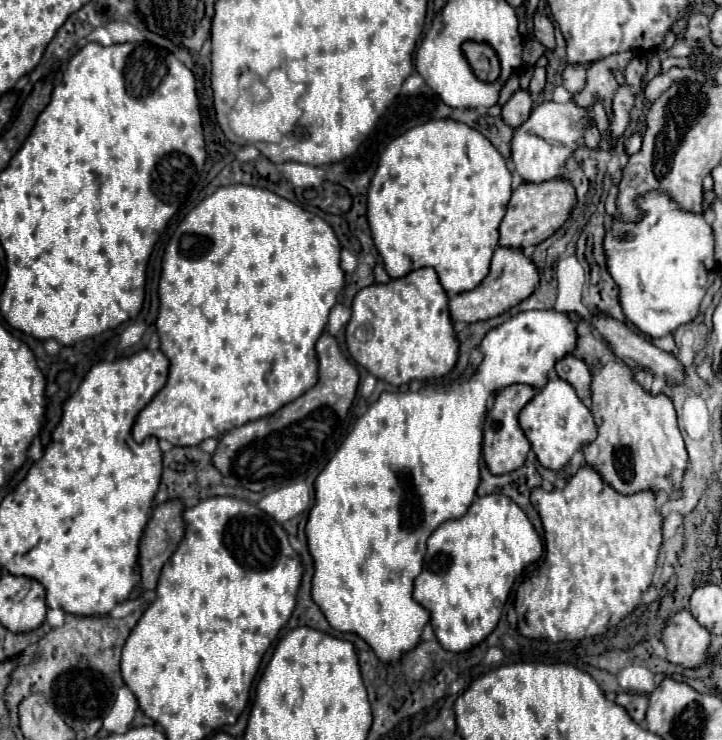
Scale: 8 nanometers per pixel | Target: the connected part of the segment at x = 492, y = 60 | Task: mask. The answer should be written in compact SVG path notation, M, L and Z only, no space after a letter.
M465 42L463 52L475 76L485 82L495 82L499 76L499 60L495 50L485 42Z

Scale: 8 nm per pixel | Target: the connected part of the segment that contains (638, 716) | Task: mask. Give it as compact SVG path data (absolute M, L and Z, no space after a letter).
M619 692L615 702L617 702L619 706L623 706L637 724L641 724L641 722L645 720L645 712L647 712L647 696L645 696L645 694Z

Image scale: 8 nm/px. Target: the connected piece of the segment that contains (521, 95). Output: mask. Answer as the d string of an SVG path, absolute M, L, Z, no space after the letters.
M517 90L513 92L513 96L507 100L507 104L503 106L503 120L517 128L521 126L529 114L531 114L531 106L533 106L533 98L531 98L531 92L527 90Z

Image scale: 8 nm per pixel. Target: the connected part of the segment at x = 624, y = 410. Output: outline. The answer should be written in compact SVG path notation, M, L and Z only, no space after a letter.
M609 360L593 366L591 412L597 424L597 438L583 446L585 462L591 464L607 484L621 494L641 490L667 490L677 498L681 476L687 468L687 450L677 426L675 408L669 396L649 394L635 378L631 366Z

